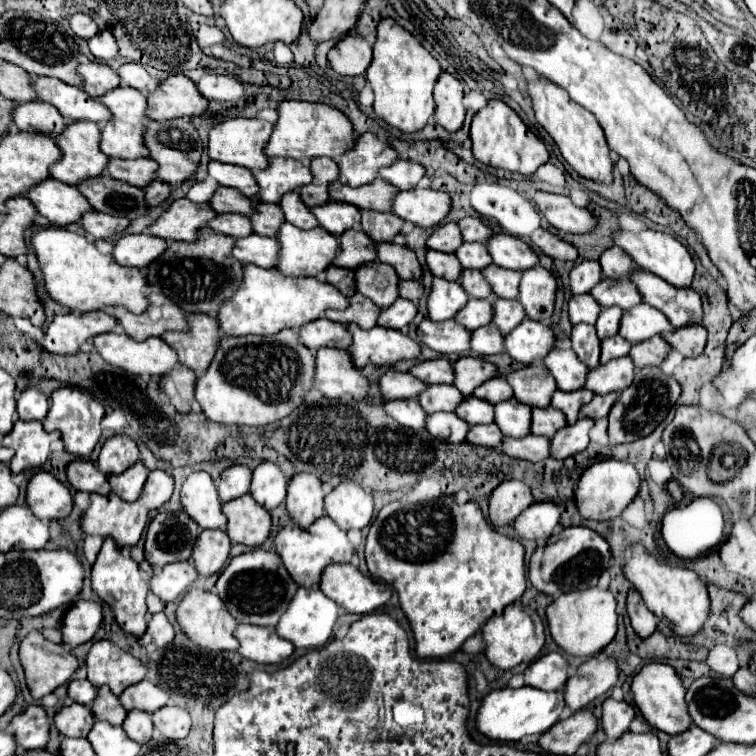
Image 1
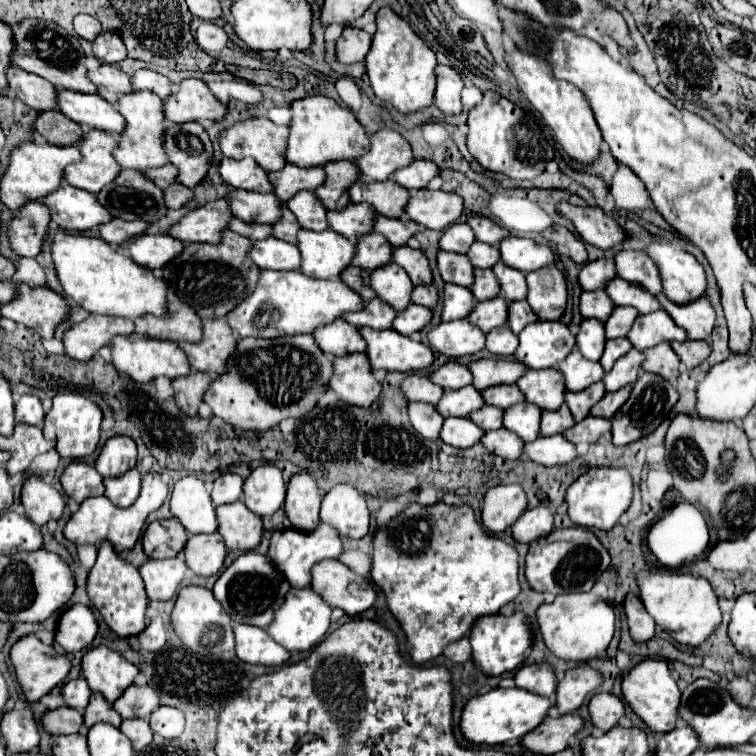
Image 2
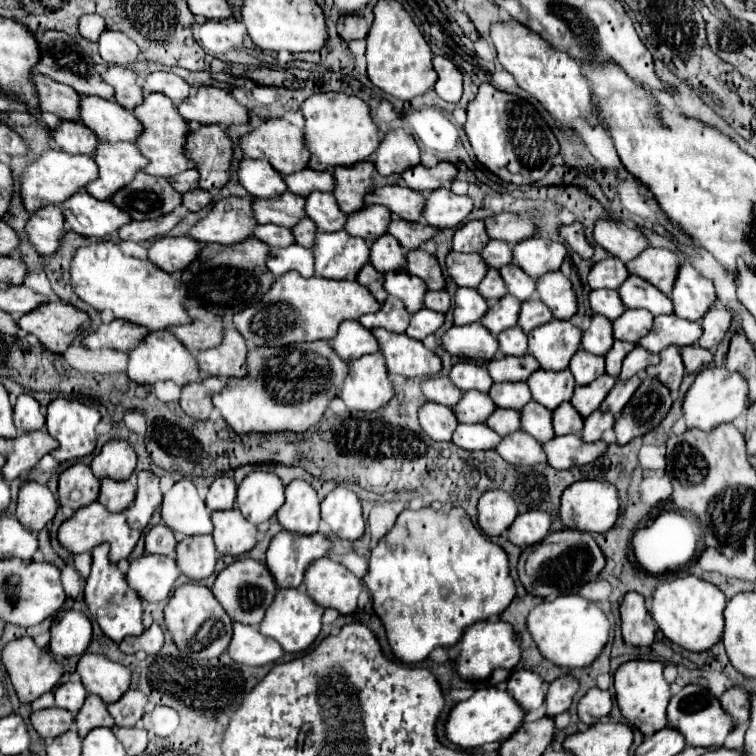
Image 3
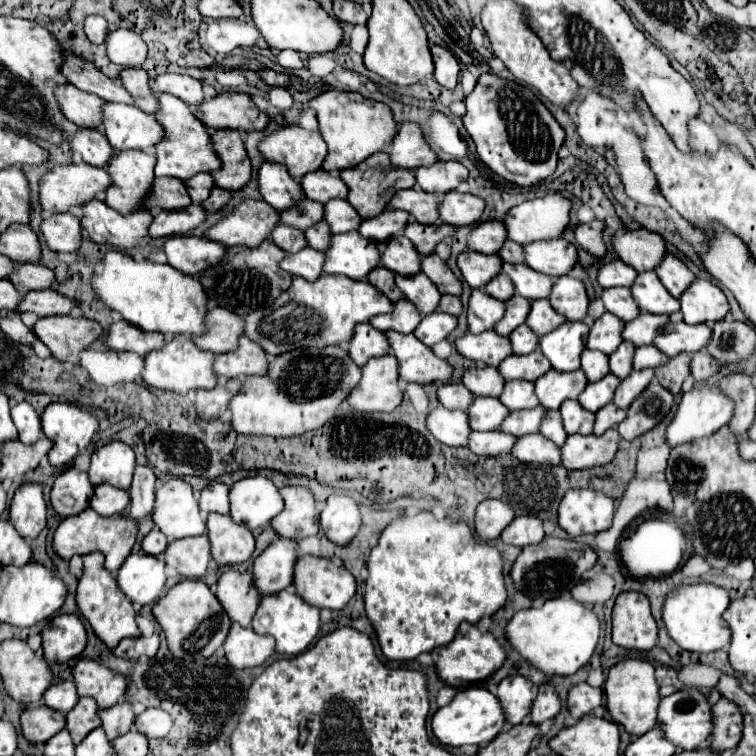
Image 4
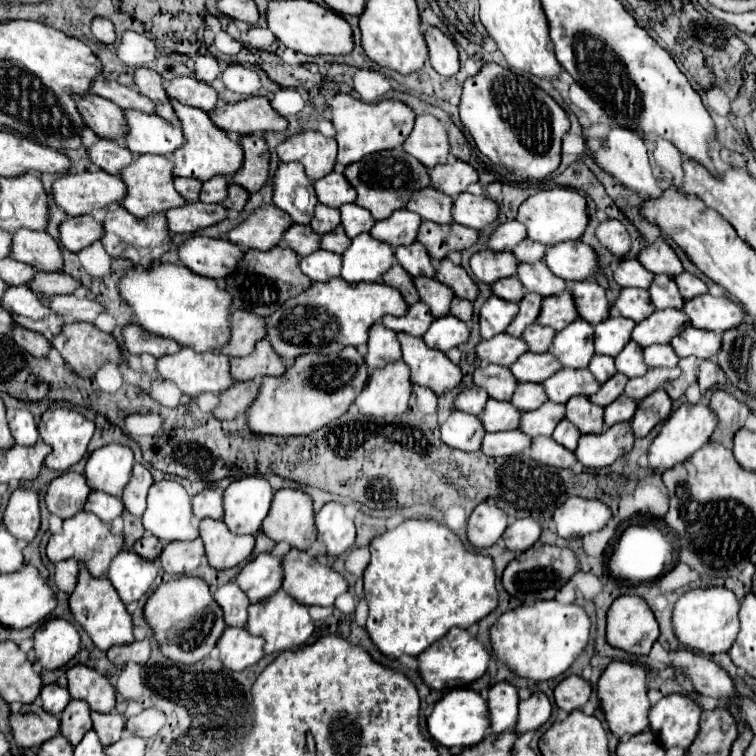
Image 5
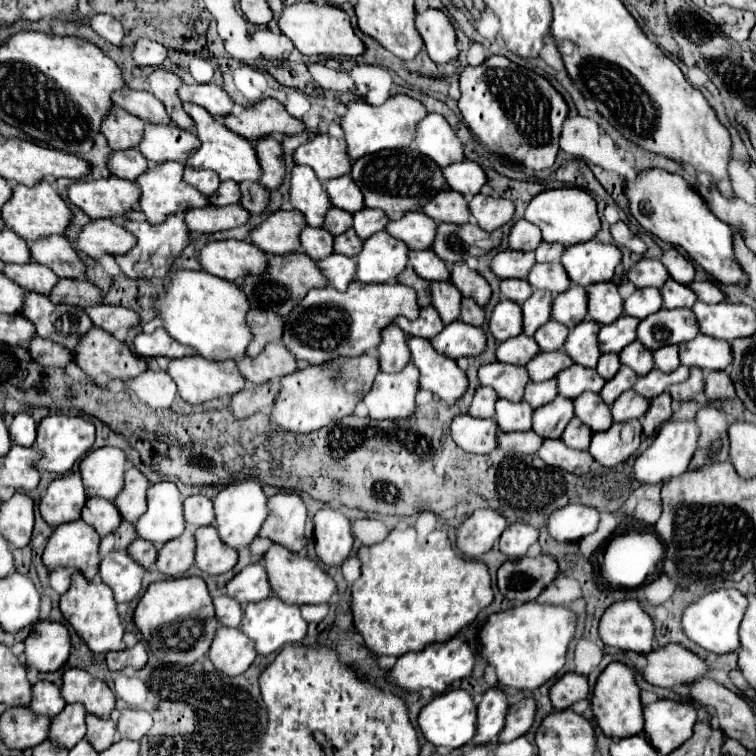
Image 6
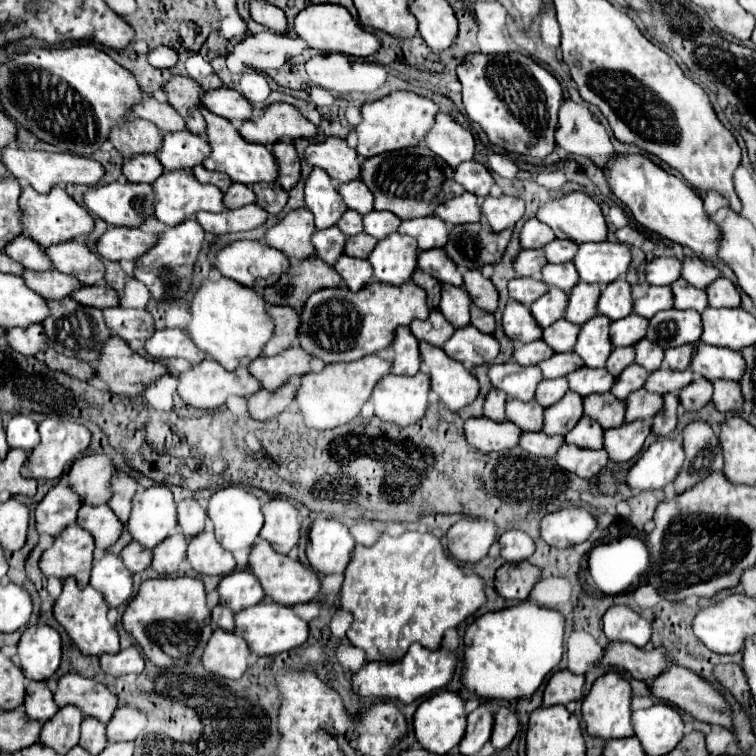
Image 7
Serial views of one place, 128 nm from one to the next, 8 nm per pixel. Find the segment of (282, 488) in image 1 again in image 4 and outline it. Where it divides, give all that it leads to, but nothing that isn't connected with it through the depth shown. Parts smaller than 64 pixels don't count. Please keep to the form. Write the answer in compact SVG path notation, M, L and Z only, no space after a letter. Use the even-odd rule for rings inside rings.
M256 474L234 482L230 488L230 516L250 530L268 524L282 506L284 502L270 478Z

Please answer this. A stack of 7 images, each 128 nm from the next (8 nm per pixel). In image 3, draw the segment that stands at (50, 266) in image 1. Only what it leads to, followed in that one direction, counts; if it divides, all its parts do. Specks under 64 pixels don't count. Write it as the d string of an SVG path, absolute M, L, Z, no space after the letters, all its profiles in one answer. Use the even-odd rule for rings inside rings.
M100 240L80 248L72 258L70 274L78 298L100 312L112 310L116 318L124 318L152 330L166 330L168 326L192 322L184 308L184 300L188 298L186 284L180 278L160 270L152 262L122 254L120 246L110 240Z

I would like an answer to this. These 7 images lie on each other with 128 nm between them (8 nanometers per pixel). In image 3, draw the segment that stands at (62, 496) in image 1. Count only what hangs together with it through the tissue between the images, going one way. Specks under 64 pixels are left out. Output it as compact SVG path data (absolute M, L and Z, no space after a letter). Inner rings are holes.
M24 482L18 494L16 518L30 532L40 532L56 514L58 502L48 486L38 482Z

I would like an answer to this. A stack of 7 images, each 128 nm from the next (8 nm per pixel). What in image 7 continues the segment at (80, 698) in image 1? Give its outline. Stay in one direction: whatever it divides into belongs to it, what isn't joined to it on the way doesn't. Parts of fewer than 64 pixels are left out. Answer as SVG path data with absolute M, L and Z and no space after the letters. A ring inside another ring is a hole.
M30 682L26 688L24 698L24 712L38 722L46 722L58 712L58 706L54 704L52 692L46 688L44 682Z

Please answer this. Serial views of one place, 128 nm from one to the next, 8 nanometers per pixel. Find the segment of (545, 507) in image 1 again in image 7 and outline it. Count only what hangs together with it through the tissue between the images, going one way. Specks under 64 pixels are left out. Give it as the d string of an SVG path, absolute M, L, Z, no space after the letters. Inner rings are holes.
M522 530L504 532L498 544L500 544L500 556L510 564L524 562L534 554L534 540Z

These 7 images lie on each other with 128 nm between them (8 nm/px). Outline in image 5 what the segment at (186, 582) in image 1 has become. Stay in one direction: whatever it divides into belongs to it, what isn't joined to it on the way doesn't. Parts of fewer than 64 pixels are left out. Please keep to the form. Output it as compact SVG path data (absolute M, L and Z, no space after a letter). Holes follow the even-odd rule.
M132 550L118 552L108 568L108 580L114 584L124 604L140 600L156 580L156 566L150 560L136 556Z

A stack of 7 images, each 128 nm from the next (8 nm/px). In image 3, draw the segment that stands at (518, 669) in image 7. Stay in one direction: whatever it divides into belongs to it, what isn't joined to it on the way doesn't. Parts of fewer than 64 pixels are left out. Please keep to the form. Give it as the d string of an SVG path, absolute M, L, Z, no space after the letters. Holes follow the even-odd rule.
M566 594L532 608L526 618L526 628L546 660L560 668L574 670L590 666L598 658L604 644L608 642L610 622L602 608L594 602L588 602L578 594Z

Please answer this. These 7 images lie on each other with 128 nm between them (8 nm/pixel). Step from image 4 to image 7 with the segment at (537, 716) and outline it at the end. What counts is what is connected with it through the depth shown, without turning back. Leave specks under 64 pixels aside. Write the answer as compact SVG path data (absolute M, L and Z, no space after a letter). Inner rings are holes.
M500 708L494 714L490 744L496 750L502 750L502 748L506 748L512 742L512 738L516 736L516 732L518 732L518 720L516 720L514 712L508 710L508 708Z

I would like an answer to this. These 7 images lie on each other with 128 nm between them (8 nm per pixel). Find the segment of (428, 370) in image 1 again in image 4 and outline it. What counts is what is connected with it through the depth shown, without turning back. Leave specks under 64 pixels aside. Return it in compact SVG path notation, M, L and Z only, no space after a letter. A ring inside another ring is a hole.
M474 366L464 372L462 382L466 384L468 390L476 392L476 396L494 396L494 398L502 394L506 384L498 368L494 366Z

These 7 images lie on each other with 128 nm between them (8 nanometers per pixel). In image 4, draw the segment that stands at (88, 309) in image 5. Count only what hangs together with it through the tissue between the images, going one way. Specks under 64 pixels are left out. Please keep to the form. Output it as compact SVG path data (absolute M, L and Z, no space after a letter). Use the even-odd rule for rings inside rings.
M48 288L48 290L32 290L20 302L22 312L34 312L40 318L44 318L44 316L66 316L66 314L72 314L72 310L76 306L78 306L76 300L56 292L52 288Z

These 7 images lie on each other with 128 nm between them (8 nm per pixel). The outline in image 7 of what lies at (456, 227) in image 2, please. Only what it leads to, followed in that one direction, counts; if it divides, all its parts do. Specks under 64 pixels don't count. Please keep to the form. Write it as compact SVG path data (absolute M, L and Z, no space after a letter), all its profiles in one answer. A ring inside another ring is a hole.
M530 218L524 228L522 228L522 234L520 234L520 242L522 242L522 248L544 248L546 244L550 244L554 240L554 232L548 224L536 220L536 218Z

